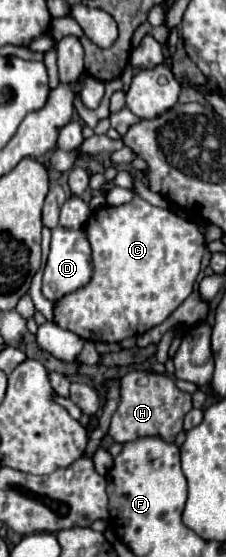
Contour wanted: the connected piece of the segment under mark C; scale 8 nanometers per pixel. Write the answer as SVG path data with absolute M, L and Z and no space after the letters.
M134 194L134 198L124 206L112 206L112 214L110 206L94 210L84 230L92 248L94 274L88 286L82 286L54 302L54 322L60 328L90 342L120 342L162 324L190 296L206 248L204 234L194 222L188 222L166 208L156 208Z

